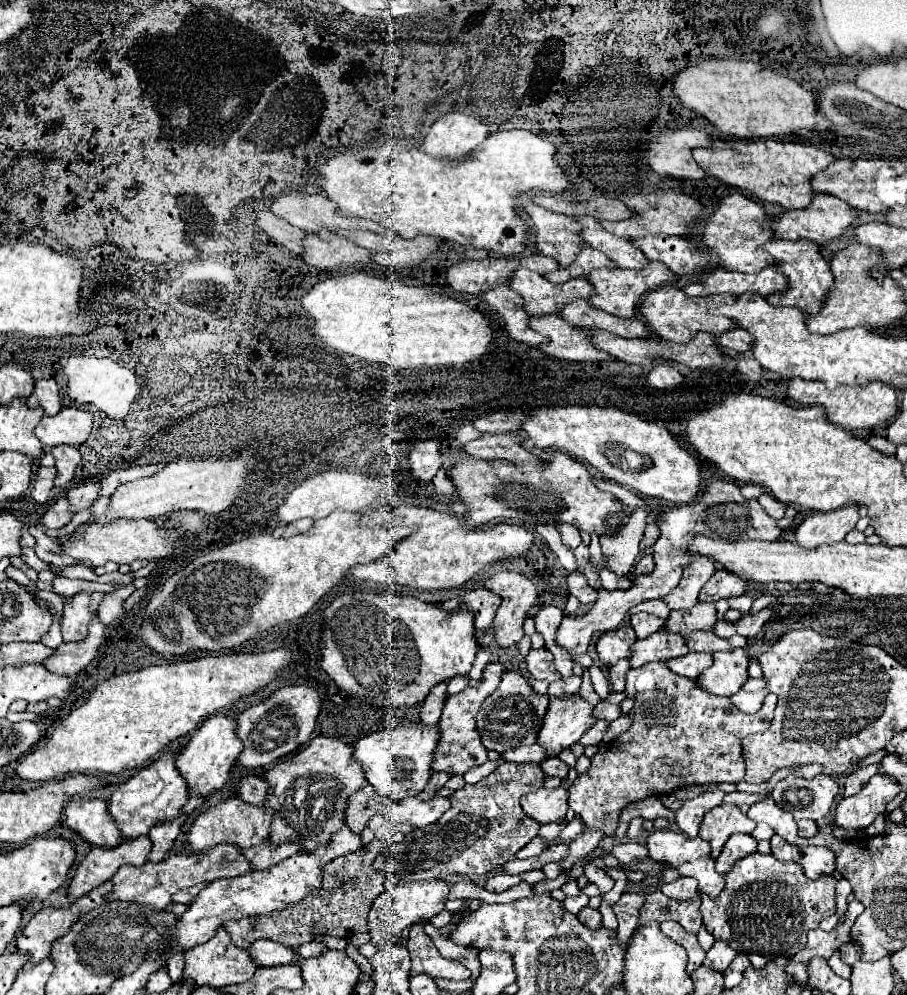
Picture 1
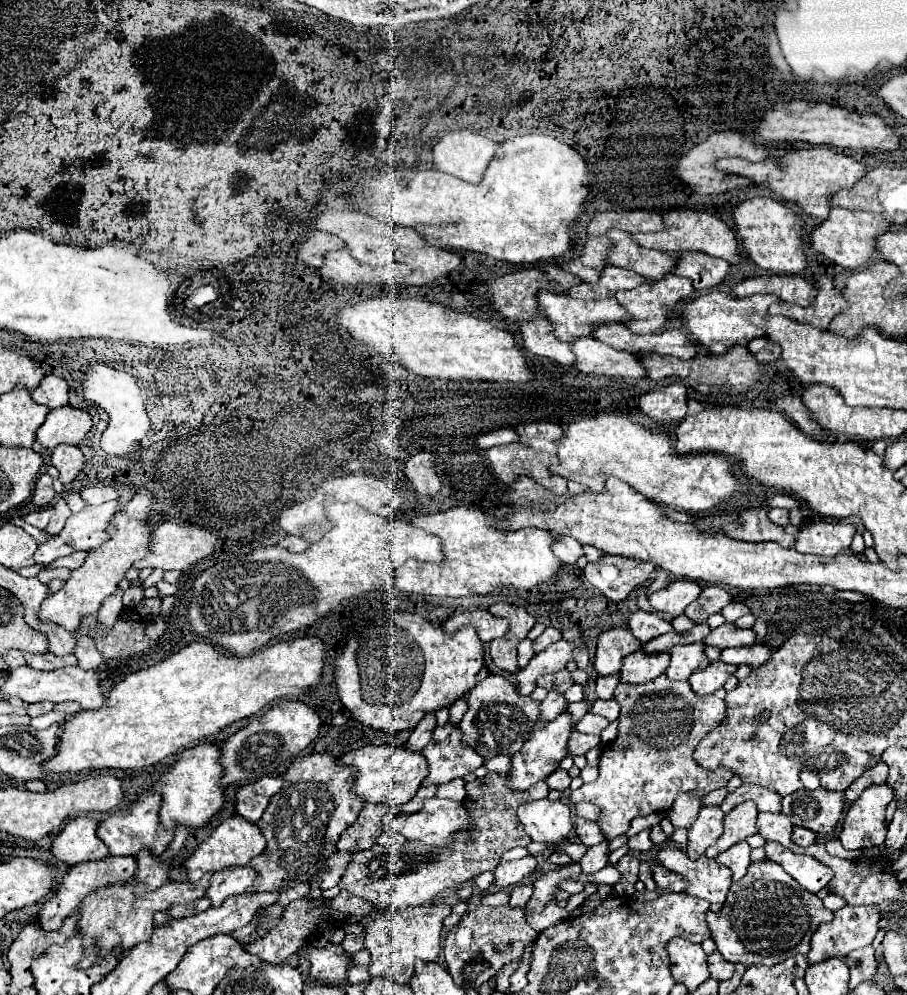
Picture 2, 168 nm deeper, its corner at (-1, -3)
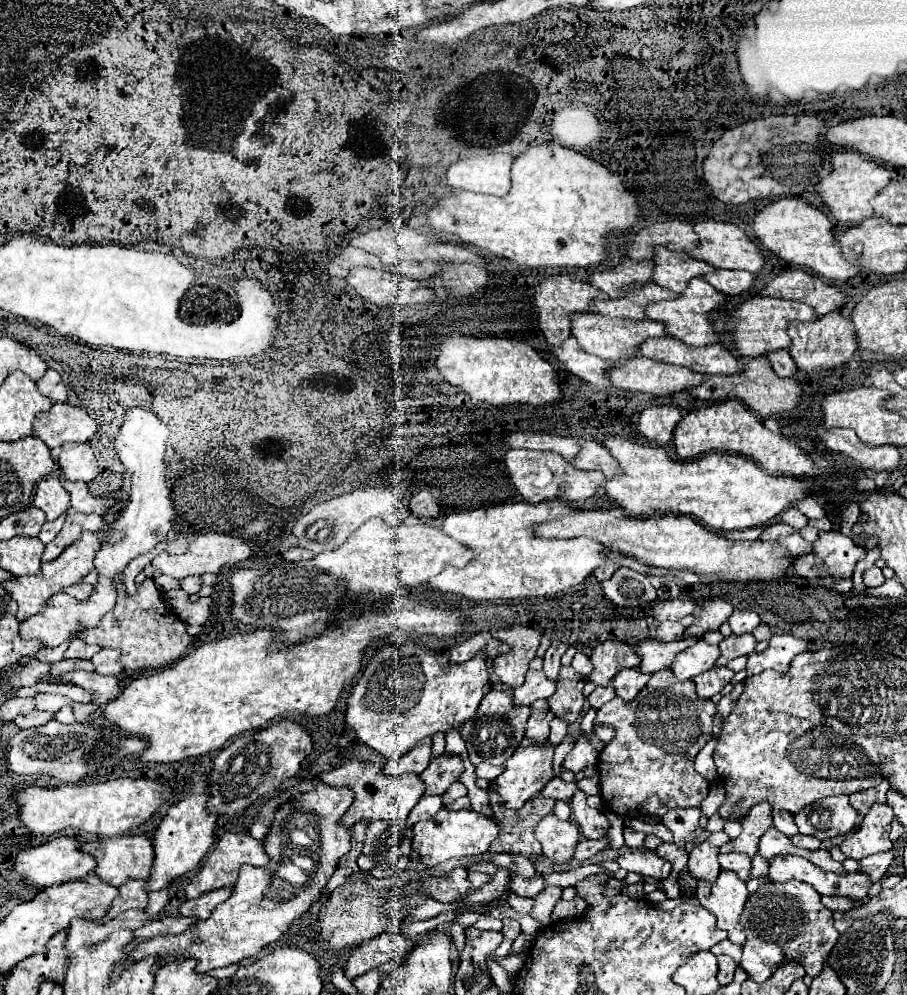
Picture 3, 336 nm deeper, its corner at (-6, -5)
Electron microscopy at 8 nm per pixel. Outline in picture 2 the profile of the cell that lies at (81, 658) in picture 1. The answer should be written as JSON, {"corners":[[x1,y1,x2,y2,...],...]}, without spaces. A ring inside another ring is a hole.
{"corners":[[117,587,117,589,115,589,115,593,113,593,109,599,105,599,105,601,103,601,103,605,101,605,99,613,97,613,97,615,101,617,101,621,105,623,103,627,111,627,111,625,115,623,115,619,119,619,121,611,123,611,121,597,123,597,123,589,121,589,121,587]]}

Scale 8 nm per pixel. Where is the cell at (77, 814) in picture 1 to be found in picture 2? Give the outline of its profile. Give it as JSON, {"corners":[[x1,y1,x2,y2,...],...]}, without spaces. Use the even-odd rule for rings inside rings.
{"corners":[[77,817,69,821,49,845,49,851,61,863,73,867,85,861,99,861,109,855,103,841,95,835,97,823,89,817]]}

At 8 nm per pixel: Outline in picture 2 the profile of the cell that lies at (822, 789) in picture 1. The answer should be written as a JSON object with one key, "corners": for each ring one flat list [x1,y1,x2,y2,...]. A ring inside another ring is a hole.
{"corners":[[823,787,815,791,801,789,783,797,781,805,781,813,787,815,793,825,825,835,839,823,845,809,845,797,841,791,827,791]]}

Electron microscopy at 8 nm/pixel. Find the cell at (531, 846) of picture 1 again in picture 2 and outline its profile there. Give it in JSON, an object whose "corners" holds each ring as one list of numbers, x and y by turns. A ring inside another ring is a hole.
{"corners":[[531,855,519,859,519,861,499,863,497,869,495,869,495,885,501,887,501,889,519,885,525,877,529,877,529,875,535,873,535,867,537,867,537,861]]}

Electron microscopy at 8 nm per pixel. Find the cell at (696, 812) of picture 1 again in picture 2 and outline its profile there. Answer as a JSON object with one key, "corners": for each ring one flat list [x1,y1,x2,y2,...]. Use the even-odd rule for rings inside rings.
{"corners":[[703,807,687,833,687,855,691,855,691,859,699,859,723,833,723,811,719,807]]}

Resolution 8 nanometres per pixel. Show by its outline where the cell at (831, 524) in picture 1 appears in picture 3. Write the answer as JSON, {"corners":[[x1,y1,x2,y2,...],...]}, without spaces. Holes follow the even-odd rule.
{"corners":[[820,531,812,553,800,555,794,561,794,569,800,577,810,579,814,585,830,589,836,579,852,577,856,561,864,555,866,549,840,531]]}

